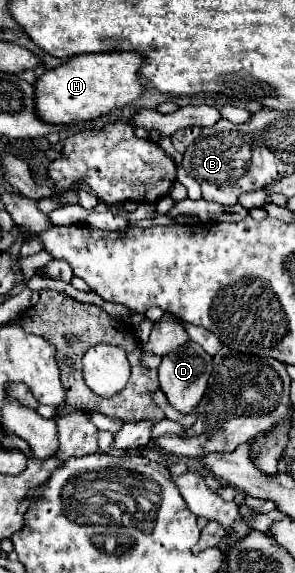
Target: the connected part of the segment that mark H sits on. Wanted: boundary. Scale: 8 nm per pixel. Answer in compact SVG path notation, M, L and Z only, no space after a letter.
M91 53L91 55L79 55L79 57L71 57L67 63L43 71L37 81L35 81L35 111L39 111L39 119L43 119L45 123L51 125L73 125L77 121L93 121L101 115L107 115L113 109L125 107L131 101L135 101L141 91L141 79L137 75L139 67L141 67L143 59L137 53Z

